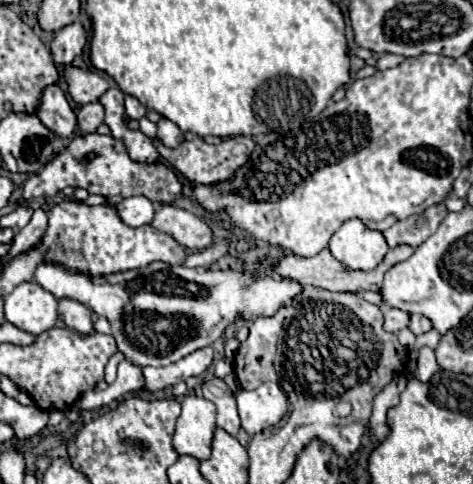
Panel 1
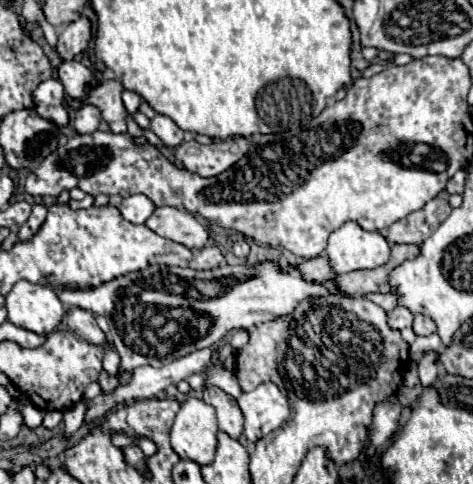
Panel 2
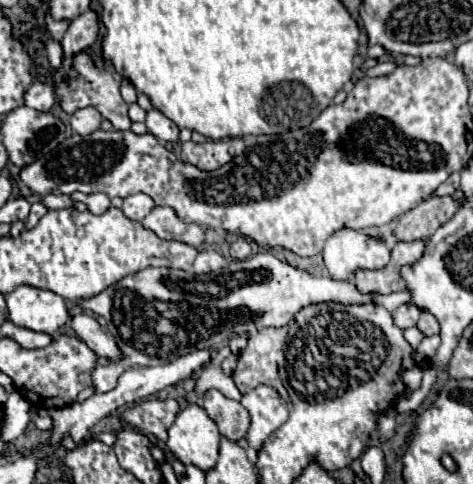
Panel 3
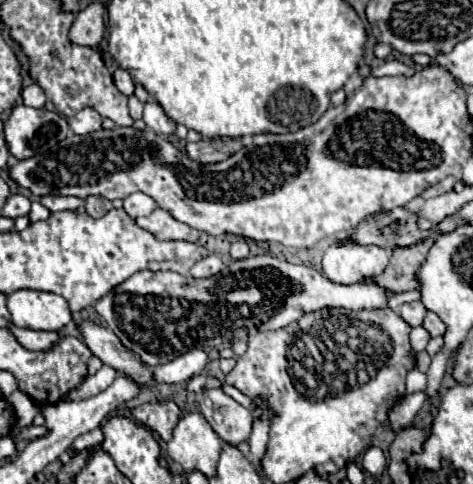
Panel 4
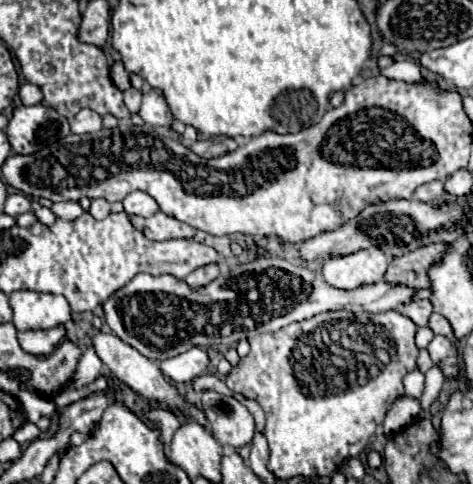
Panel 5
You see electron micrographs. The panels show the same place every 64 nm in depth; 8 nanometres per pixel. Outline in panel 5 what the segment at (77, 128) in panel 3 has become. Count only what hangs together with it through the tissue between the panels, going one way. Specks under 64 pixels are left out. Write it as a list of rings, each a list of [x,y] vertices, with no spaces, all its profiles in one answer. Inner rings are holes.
[[[84,108],[80,110],[74,120],[72,120],[72,132],[74,134],[86,134],[86,132],[98,132],[102,128],[102,118],[90,110],[90,108]]]

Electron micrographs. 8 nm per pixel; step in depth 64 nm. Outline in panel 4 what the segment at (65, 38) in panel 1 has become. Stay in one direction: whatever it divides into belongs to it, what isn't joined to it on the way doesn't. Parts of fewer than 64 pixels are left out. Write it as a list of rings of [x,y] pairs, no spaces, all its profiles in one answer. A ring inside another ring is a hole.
[[[92,2],[76,16],[76,22],[70,28],[70,42],[80,44],[80,46],[96,48],[102,42],[104,32],[106,32],[104,4]]]

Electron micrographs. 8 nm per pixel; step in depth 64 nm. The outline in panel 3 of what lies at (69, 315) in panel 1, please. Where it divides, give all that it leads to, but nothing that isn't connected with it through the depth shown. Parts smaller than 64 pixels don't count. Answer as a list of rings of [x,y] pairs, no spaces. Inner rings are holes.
[[[78,314],[72,318],[72,328],[82,338],[88,348],[96,352],[96,356],[108,358],[110,362],[120,360],[120,348],[116,348],[116,340],[112,340],[112,334],[108,328],[100,326],[94,316],[90,314]]]

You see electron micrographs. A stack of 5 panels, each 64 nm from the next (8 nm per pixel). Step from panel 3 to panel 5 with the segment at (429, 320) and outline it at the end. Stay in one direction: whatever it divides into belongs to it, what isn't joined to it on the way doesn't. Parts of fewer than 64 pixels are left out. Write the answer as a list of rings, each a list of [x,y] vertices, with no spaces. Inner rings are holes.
[[[434,312],[434,314],[430,316],[428,326],[434,330],[434,334],[442,334],[442,336],[446,336],[446,338],[452,338],[452,326],[448,324],[448,320],[446,320],[444,316],[440,316],[440,314]]]

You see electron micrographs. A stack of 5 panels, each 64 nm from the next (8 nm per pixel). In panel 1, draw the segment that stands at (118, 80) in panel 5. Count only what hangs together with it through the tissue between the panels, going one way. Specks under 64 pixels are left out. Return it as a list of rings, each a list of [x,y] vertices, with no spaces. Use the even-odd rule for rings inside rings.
[[[126,96],[124,98],[124,104],[126,104],[126,114],[134,120],[140,120],[144,114],[146,114],[146,106],[140,104],[134,96]]]

